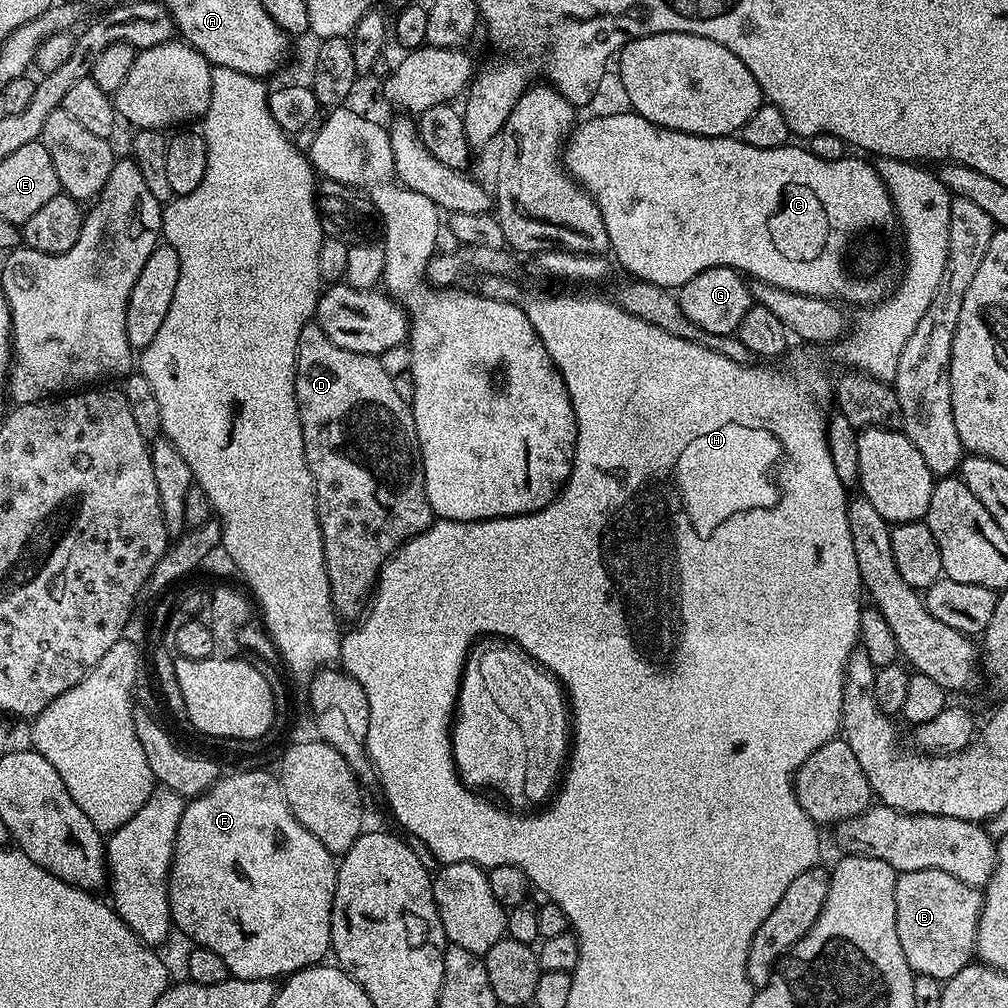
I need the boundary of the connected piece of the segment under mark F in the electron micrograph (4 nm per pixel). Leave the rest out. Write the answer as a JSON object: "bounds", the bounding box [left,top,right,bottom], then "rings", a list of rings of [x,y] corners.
{"bounds":[168,772,338,981],"rings":[[[232,772],[221,775],[220,779],[210,788],[204,789],[199,796],[189,799],[184,805],[184,813],[182,814],[182,822],[178,826],[178,834],[176,835],[176,845],[172,851],[172,868],[168,872],[168,901],[170,902],[170,910],[172,911],[172,923],[177,929],[181,928],[186,935],[193,941],[193,945],[205,948],[206,950],[214,950],[214,954],[222,954],[222,962],[226,962],[229,977],[237,980],[270,980],[275,981],[276,976],[279,978],[287,978],[293,972],[301,972],[304,968],[313,967],[325,959],[329,955],[332,947],[332,903],[334,902],[334,890],[336,889],[336,870],[338,864],[334,859],[333,853],[326,850],[326,846],[322,846],[322,842],[318,842],[318,838],[314,838],[314,834],[310,834],[310,830],[306,830],[306,826],[302,826],[294,818],[294,814],[290,810],[290,806],[284,797],[284,791],[280,785],[279,779],[275,775],[272,776],[268,772]]]}

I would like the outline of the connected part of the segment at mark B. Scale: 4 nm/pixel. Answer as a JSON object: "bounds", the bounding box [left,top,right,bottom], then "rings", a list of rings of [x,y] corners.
{"bounds":[896,870,982,982],"rings":[[[914,870],[901,872],[896,878],[896,921],[898,942],[902,942],[902,954],[916,976],[929,976],[941,982],[962,970],[973,959],[976,950],[976,935],[982,896],[966,882],[946,874],[942,870]]]}

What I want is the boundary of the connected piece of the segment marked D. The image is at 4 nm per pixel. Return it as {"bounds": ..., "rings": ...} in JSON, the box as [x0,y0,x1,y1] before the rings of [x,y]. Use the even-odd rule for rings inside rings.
{"bounds":[296,322,434,621],"rings":[[[309,322],[302,326],[300,345],[296,351],[296,401],[298,402],[298,414],[302,426],[302,438],[304,439],[304,457],[308,468],[312,472],[312,484],[316,487],[316,513],[320,523],[320,533],[324,543],[324,565],[330,582],[330,594],[332,606],[336,609],[337,617],[355,621],[365,611],[370,597],[373,595],[376,581],[380,575],[380,569],[384,561],[413,536],[422,534],[434,523],[434,513],[430,502],[426,498],[426,486],[424,485],[424,467],[420,461],[420,444],[416,440],[416,427],[412,417],[411,403],[402,393],[396,389],[397,381],[383,369],[378,356],[367,356],[350,350],[342,350],[334,346],[326,338],[326,334],[315,322]]]}

